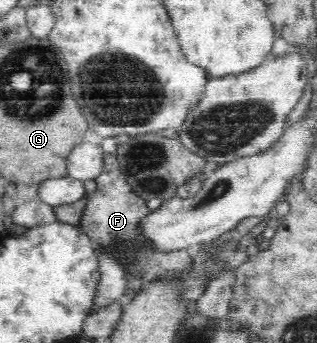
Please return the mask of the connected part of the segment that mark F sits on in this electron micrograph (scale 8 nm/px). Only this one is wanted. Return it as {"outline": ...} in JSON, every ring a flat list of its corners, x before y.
{"outline":[[114,154,104,158,103,173,95,178,97,190,88,200,84,215,78,225,89,235,95,246,104,254,108,254,116,264,124,270,124,303,130,303,142,290,150,284,184,283,193,271,193,259,188,248,164,251,151,241,143,230,141,223,153,211,146,204,146,198,137,193,125,178,119,161]]}

